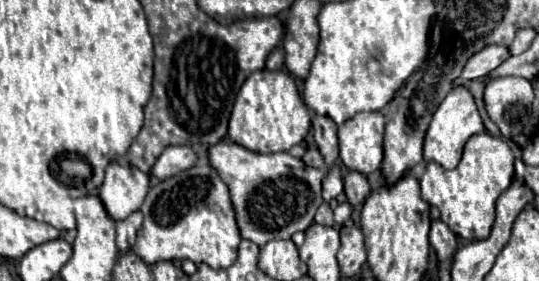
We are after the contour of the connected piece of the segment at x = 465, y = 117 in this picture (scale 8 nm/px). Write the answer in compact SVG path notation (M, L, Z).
M462 85L454 87L444 97L444 101L440 103L438 111L434 113L434 117L430 121L430 127L428 127L426 139L424 139L424 159L440 163L444 169L454 169L460 163L460 159L462 159L464 143L472 135L482 133L482 131L484 131L484 123L480 119L480 113L478 113L478 107L474 103L472 93L466 87L462 87Z

